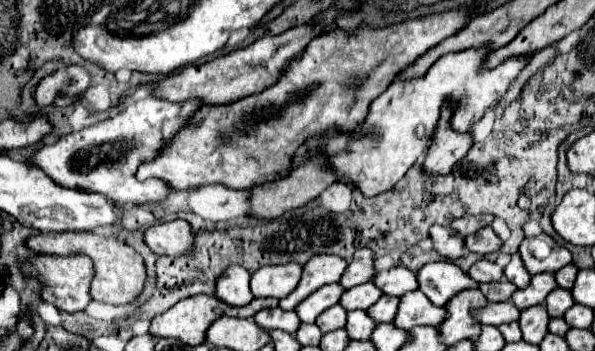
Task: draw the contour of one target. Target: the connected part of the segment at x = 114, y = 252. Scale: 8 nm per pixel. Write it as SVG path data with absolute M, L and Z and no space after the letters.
M74 233L74 235L38 235L30 237L30 249L44 255L88 255L96 267L96 277L92 283L92 299L110 305L132 303L144 289L146 265L144 259L126 243L120 243L114 235L98 233Z

